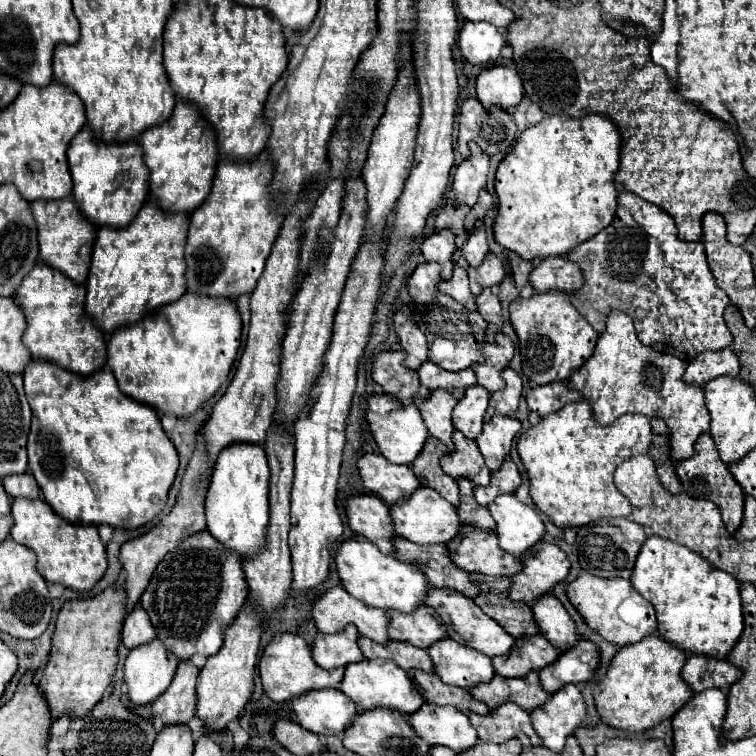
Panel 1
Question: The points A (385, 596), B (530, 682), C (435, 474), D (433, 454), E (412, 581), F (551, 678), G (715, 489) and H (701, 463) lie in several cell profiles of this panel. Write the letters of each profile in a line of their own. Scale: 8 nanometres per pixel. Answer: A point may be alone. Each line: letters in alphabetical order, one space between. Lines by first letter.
A E
B
C D
F
G H

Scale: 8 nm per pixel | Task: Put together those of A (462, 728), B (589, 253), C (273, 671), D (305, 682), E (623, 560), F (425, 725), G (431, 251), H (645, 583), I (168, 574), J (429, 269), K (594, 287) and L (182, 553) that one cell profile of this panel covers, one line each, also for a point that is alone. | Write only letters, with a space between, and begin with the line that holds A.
A F
B K
C D
E
G
H
I L
J

